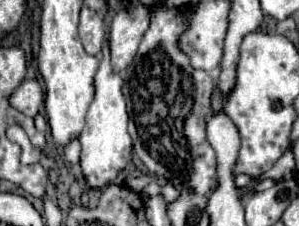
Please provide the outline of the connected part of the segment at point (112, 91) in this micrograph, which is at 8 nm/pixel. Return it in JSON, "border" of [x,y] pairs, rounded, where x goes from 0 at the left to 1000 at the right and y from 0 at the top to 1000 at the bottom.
{"border":[[[351,212],[331,319],[318,336],[318,434],[298,469],[284,566],[264,593],[271,743],[284,770],[291,823],[304,832],[371,814],[438,699],[445,628],[425,584],[425,487],[418,487],[418,434],[405,416],[405,381],[411,381],[411,354],[398,327],[378,319],[371,274],[365,274],[365,212]]]}

